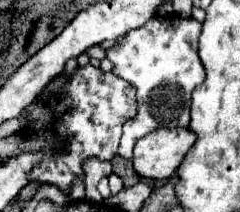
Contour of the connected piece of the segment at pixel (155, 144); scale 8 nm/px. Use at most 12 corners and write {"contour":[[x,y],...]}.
{"contour":[[188,128],[146,134],[134,146],[136,174],[170,178],[194,142]]}

